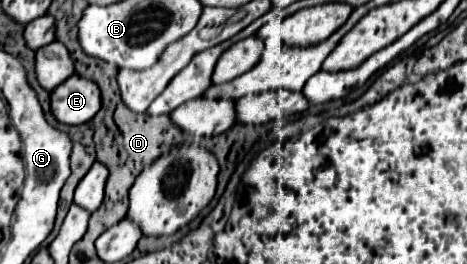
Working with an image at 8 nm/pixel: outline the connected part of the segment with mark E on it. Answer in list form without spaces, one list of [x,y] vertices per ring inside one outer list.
[[[72,74],[52,90],[52,112],[64,124],[84,124],[100,110],[100,90],[92,80]]]

